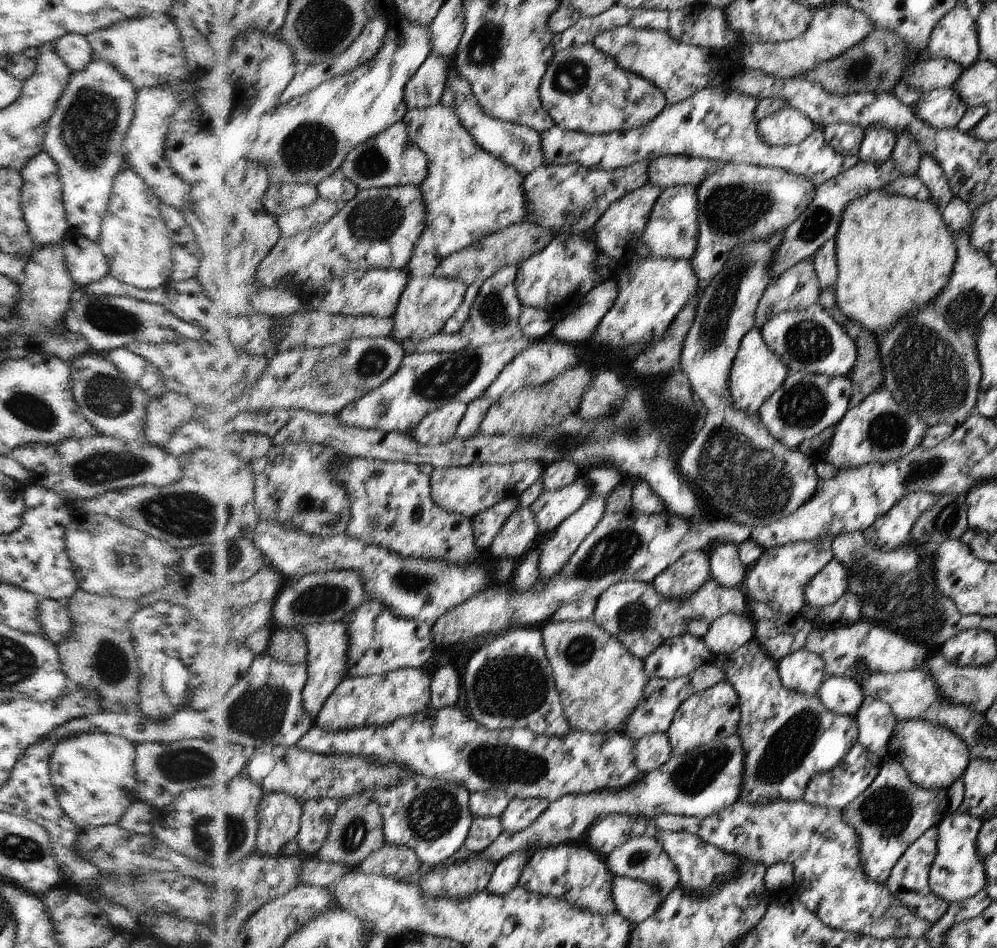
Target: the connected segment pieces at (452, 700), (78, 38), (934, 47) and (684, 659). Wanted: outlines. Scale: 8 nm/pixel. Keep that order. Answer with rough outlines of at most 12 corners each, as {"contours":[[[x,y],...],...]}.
{"contours":[[[453,662],[434,670],[432,708],[456,706],[463,681]],[[70,33],[53,50],[74,73],[94,58],[86,35]],[[958,2],[932,29],[924,58],[965,69],[979,56],[974,10]],[[668,638],[644,658],[648,678],[690,674],[714,655],[703,638]]]}

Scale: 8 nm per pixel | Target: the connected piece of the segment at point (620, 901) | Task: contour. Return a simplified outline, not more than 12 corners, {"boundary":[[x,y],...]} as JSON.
{"boundary":[[616,876],[616,911],[633,927],[664,902],[652,884]]}

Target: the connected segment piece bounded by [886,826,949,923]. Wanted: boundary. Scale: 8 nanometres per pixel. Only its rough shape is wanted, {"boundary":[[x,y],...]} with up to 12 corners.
{"boundary":[[931,827],[900,857],[886,885],[916,916],[934,923],[948,901],[930,886],[938,852]]}

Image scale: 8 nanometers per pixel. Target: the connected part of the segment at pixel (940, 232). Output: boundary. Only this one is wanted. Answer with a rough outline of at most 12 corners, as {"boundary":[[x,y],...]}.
{"boundary":[[882,189],[835,234],[837,307],[880,337],[936,302],[956,246]]}

